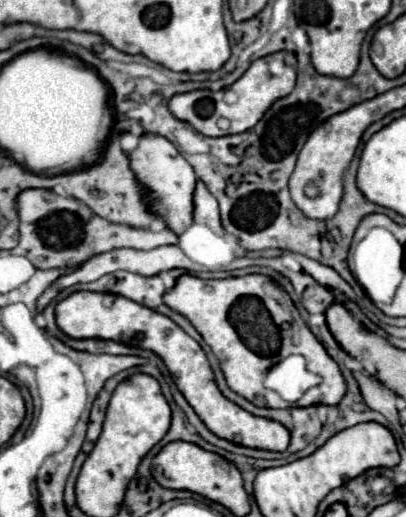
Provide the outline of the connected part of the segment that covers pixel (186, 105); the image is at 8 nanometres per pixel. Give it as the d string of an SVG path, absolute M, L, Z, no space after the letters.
M276 52L252 62L240 80L236 80L232 86L220 92L194 90L186 94L176 94L168 102L168 110L172 112L174 118L192 124L204 136L216 138L216 136L228 136L228 134L242 134L258 124L258 120L274 104L274 100L288 96L296 86L294 66L284 66L280 74L274 74L270 68L272 62L284 62L284 58L286 58L286 52Z

